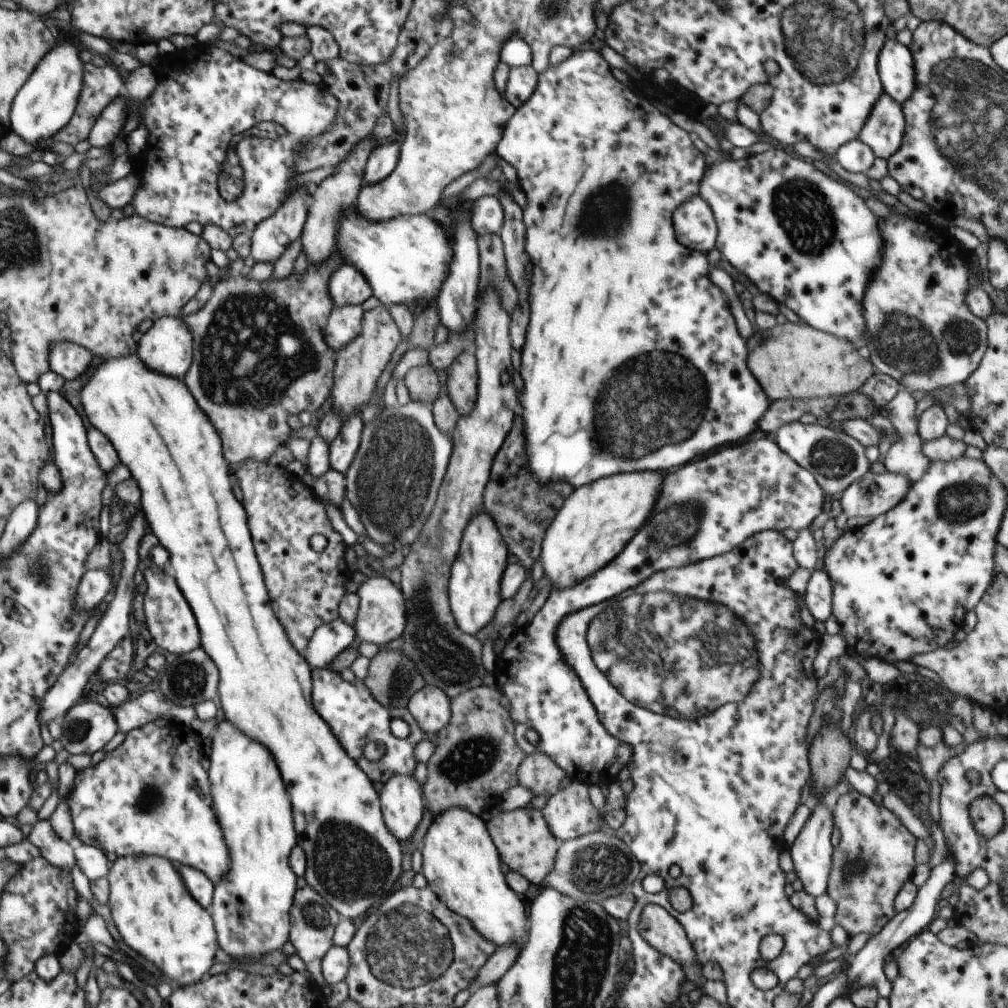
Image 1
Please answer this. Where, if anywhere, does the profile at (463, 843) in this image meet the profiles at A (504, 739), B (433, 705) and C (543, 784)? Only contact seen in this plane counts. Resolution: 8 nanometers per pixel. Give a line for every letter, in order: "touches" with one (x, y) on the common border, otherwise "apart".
A: touches (459, 807)
B: apart
C: apart

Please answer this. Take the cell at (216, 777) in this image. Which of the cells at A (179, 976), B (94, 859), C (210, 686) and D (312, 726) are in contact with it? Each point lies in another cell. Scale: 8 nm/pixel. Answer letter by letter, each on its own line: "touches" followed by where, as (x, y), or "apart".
A: touches (213, 928)
B: apart
C: apart
D: touches (275, 765)

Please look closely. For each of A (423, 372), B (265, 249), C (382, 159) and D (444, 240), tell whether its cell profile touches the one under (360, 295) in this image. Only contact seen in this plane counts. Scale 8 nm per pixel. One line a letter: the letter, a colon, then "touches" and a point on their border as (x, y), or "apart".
A: apart
B: apart
C: apart
D: touches (361, 275)

